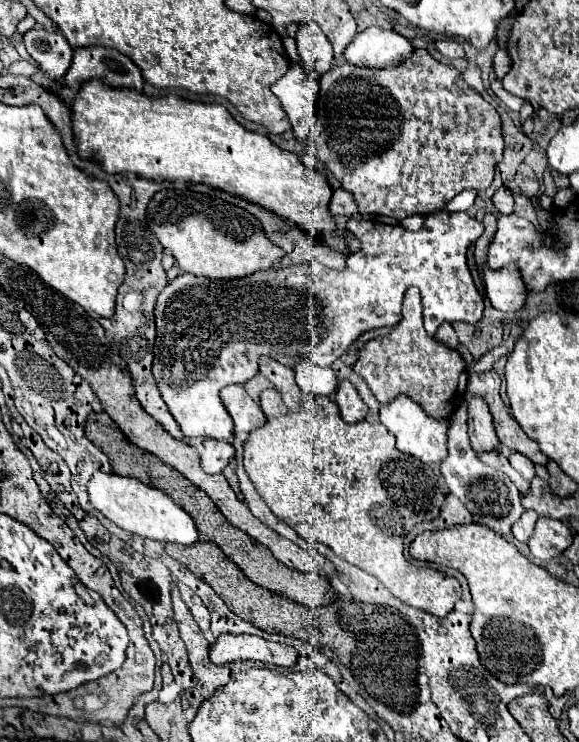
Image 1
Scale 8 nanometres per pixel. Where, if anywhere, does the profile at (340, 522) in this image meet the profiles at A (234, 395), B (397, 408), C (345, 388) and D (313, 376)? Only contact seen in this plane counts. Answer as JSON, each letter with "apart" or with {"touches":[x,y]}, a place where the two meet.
{"A":{"touches":[265,417]},"B":{"touches":[397,446]},"C":{"touches":[343,418]},"D":{"touches":[318,395]}}

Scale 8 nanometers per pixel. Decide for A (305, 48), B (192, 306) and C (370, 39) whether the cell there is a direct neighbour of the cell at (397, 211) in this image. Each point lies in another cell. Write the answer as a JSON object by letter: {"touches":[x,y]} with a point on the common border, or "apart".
{"A":{"touches":[328,69]},"B":{"touches":[434,211]},"C":{"touches":[379,67]}}

